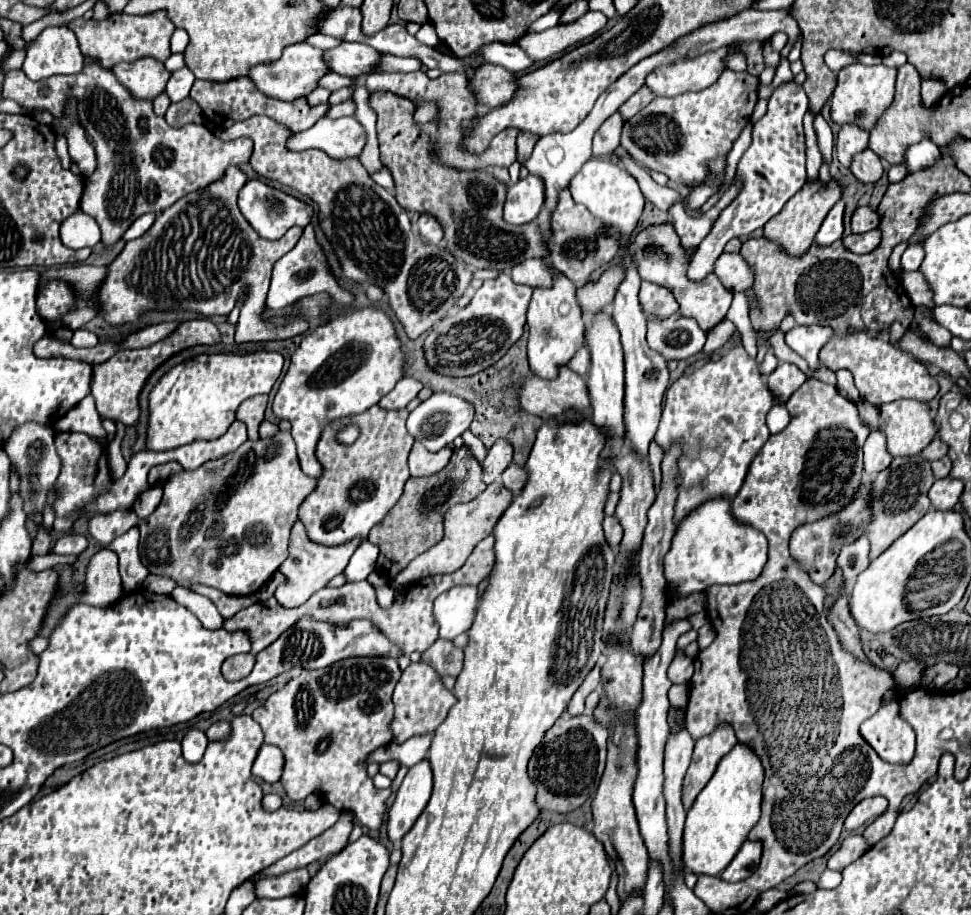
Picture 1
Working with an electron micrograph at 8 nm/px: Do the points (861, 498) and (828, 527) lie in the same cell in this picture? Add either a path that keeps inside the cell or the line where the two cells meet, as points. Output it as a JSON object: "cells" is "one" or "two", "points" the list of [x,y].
{"cells":"one","points":[[845,518]]}

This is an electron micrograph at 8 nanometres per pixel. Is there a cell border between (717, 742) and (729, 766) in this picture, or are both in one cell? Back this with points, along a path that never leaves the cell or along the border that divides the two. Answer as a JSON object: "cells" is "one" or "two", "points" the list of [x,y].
{"cells":"two","points":[[686,811],[690,810],[701,790],[705,788],[713,777],[721,758],[728,754],[738,742]]}

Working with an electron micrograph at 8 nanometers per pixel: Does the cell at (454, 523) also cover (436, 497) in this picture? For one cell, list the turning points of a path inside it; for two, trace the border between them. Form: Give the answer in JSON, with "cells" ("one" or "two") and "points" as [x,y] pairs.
{"cells":"two","points":[[427,552],[429,548],[440,542],[444,536],[445,514],[453,506],[469,503],[482,493]]}

